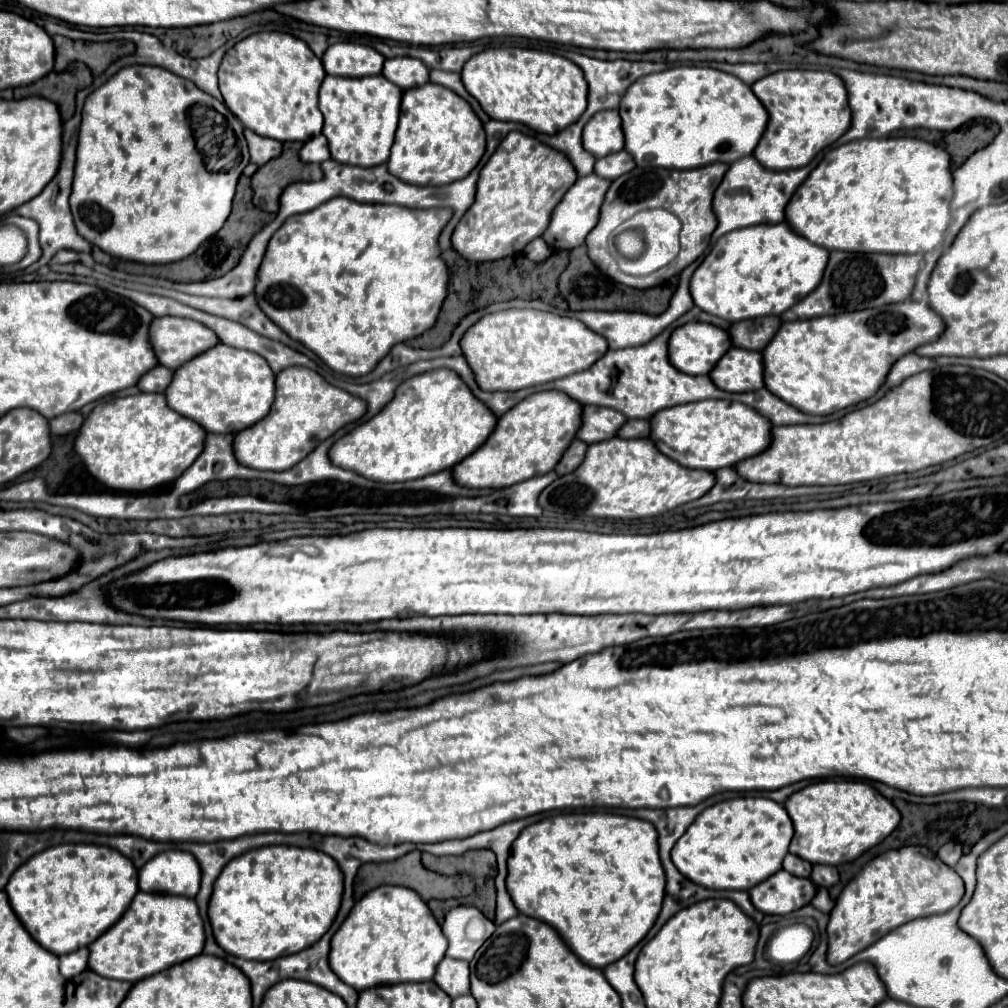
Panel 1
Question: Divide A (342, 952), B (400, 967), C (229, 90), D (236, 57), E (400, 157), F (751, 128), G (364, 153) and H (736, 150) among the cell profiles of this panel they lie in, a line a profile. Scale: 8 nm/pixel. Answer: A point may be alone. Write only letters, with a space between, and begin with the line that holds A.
A B
C D
E
F H
G

